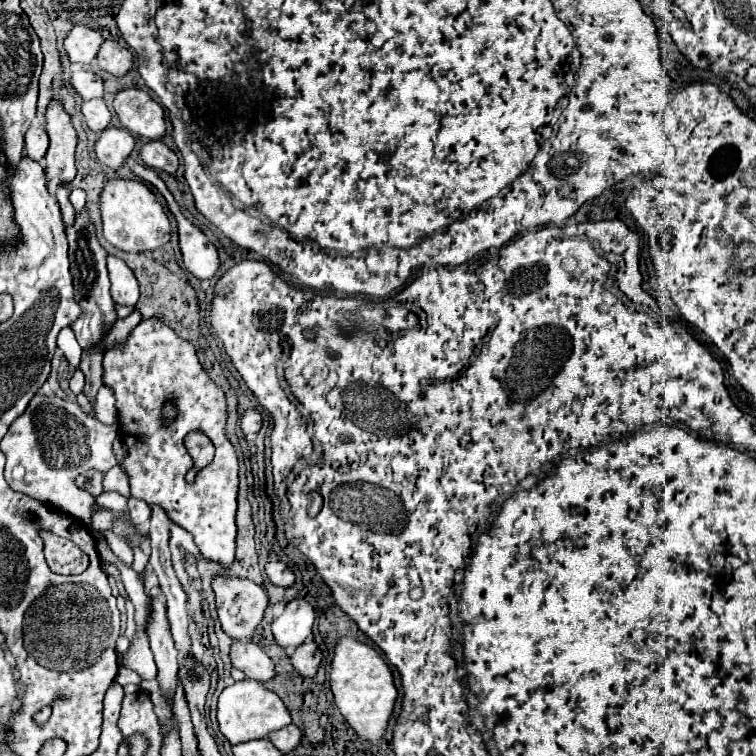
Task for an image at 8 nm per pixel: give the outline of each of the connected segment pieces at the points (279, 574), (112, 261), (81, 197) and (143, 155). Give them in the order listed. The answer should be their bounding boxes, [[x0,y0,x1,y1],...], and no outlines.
[[265,561,295,587],[107,255,139,307],[69,189,85,215],[139,141,179,173]]

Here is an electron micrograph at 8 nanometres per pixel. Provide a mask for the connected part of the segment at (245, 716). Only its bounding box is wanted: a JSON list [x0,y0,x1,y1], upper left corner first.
[217,679,291,745]

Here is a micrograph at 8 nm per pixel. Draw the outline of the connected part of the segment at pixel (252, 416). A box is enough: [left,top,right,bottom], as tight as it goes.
[241,409,261,435]

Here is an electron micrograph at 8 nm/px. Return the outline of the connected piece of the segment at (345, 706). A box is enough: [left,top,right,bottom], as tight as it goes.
[329,637,397,743]

